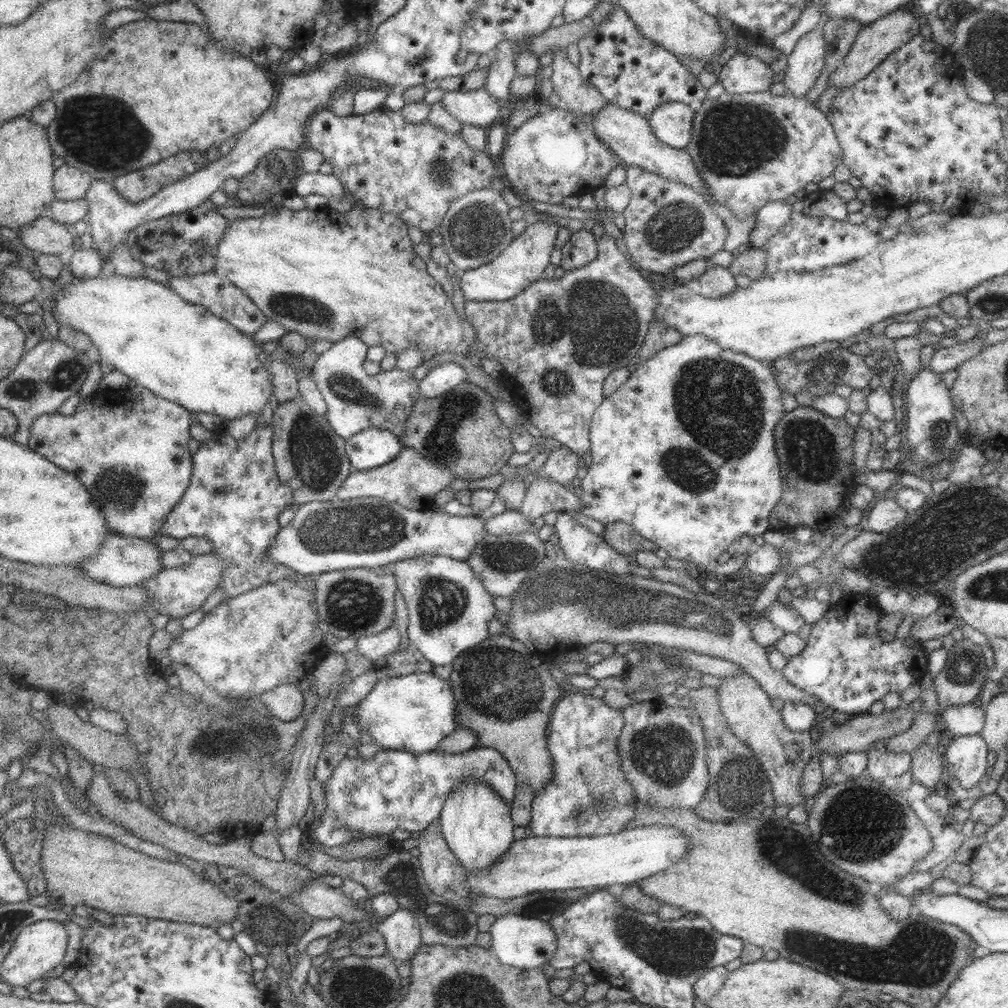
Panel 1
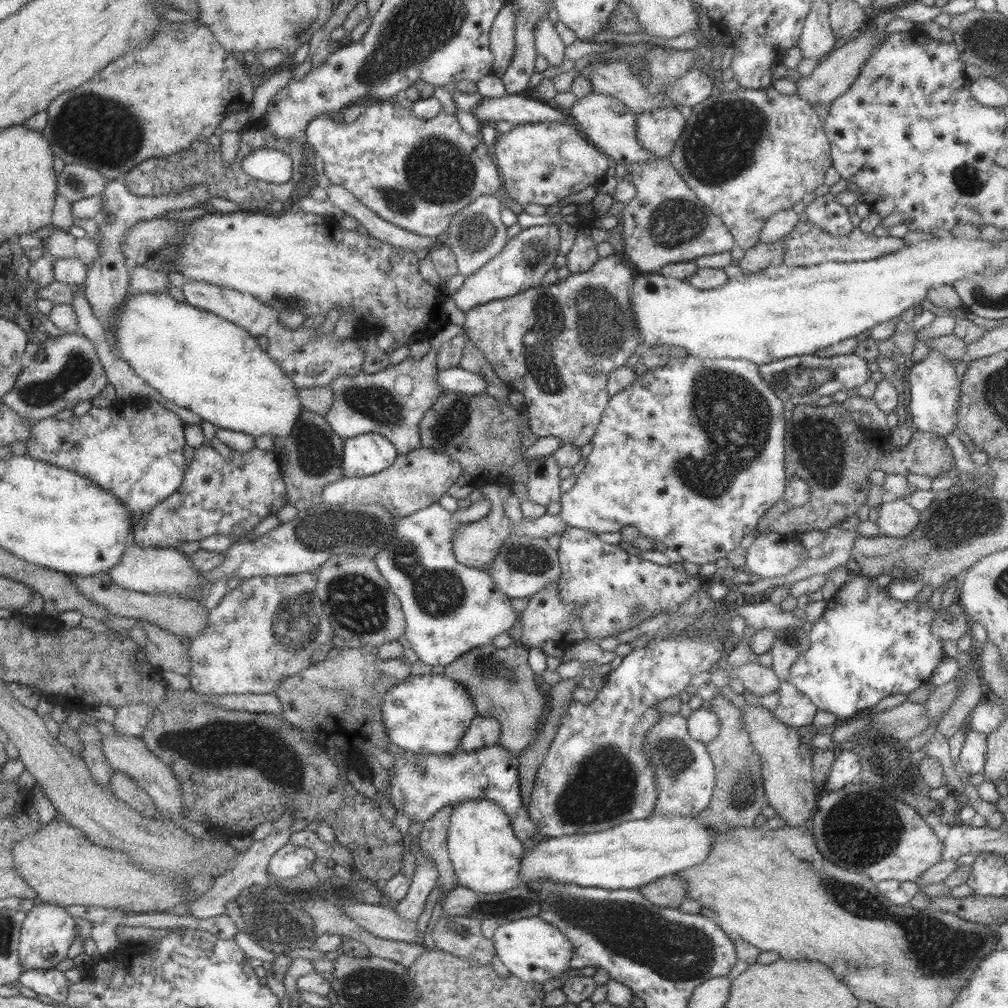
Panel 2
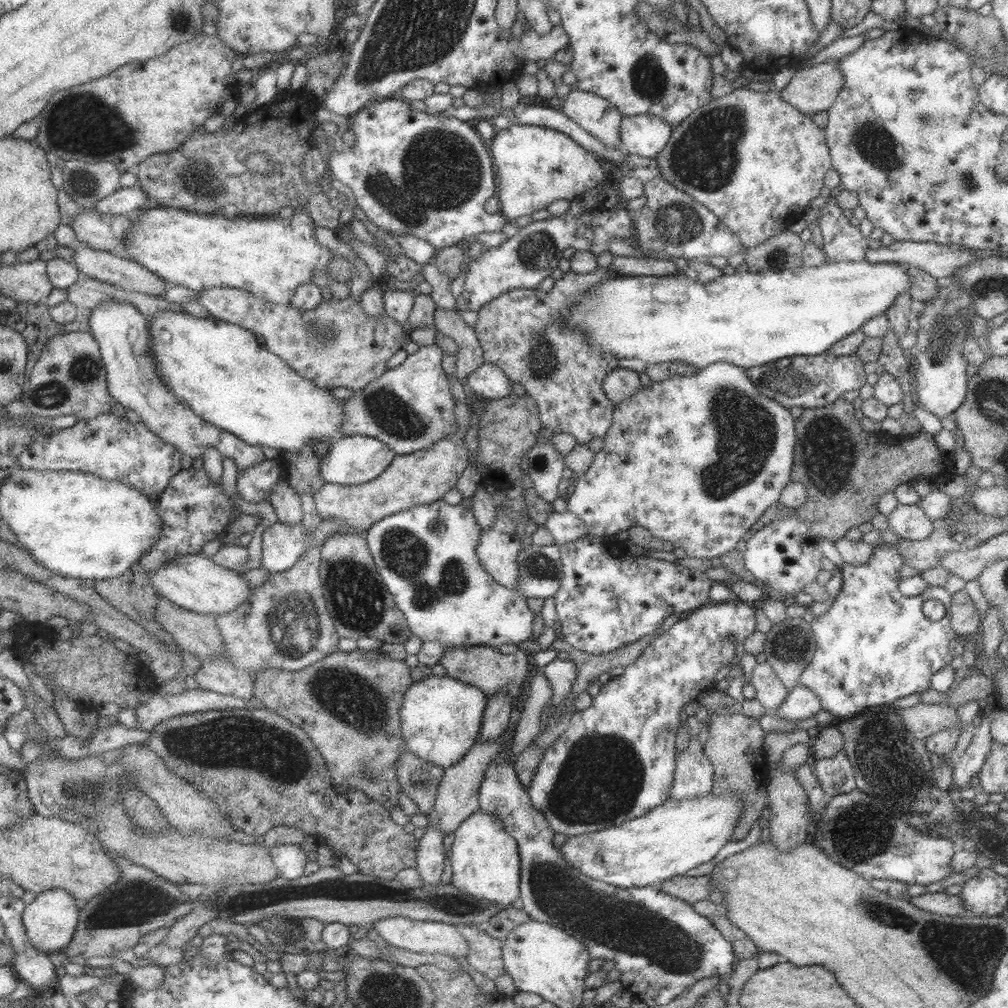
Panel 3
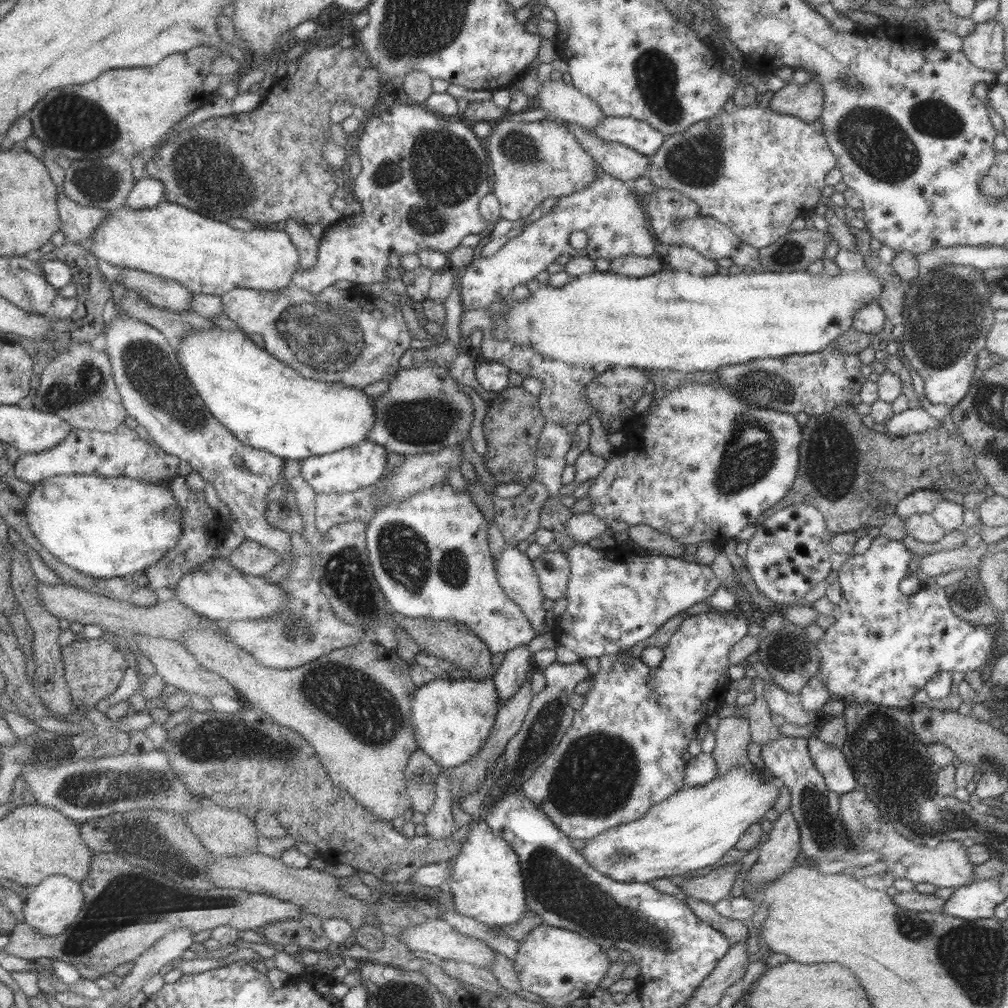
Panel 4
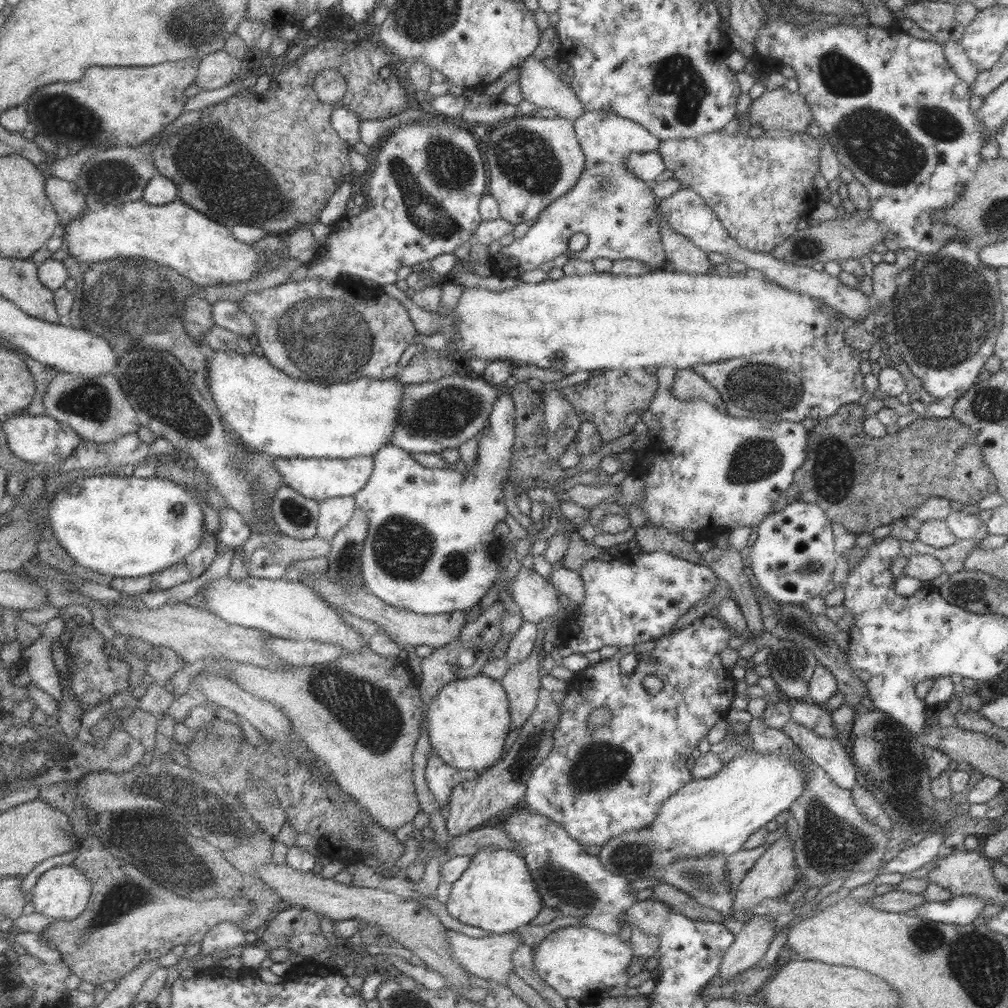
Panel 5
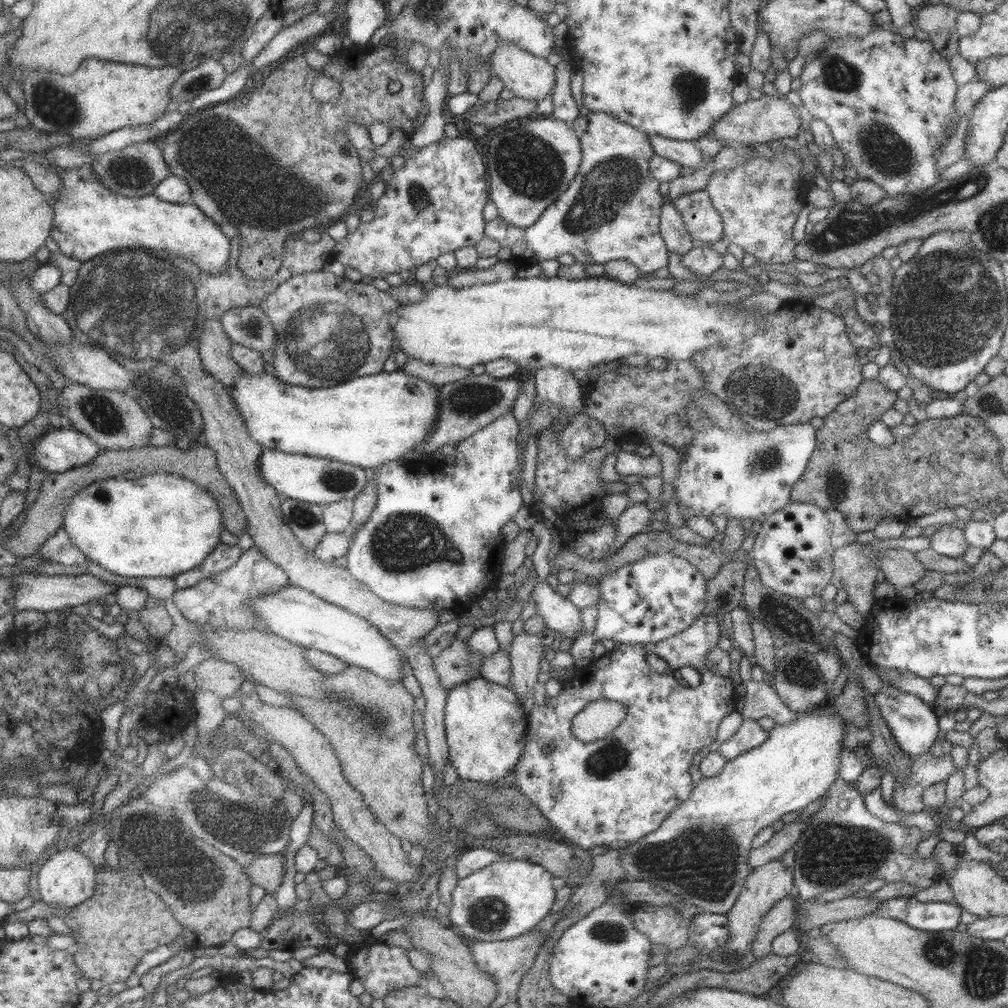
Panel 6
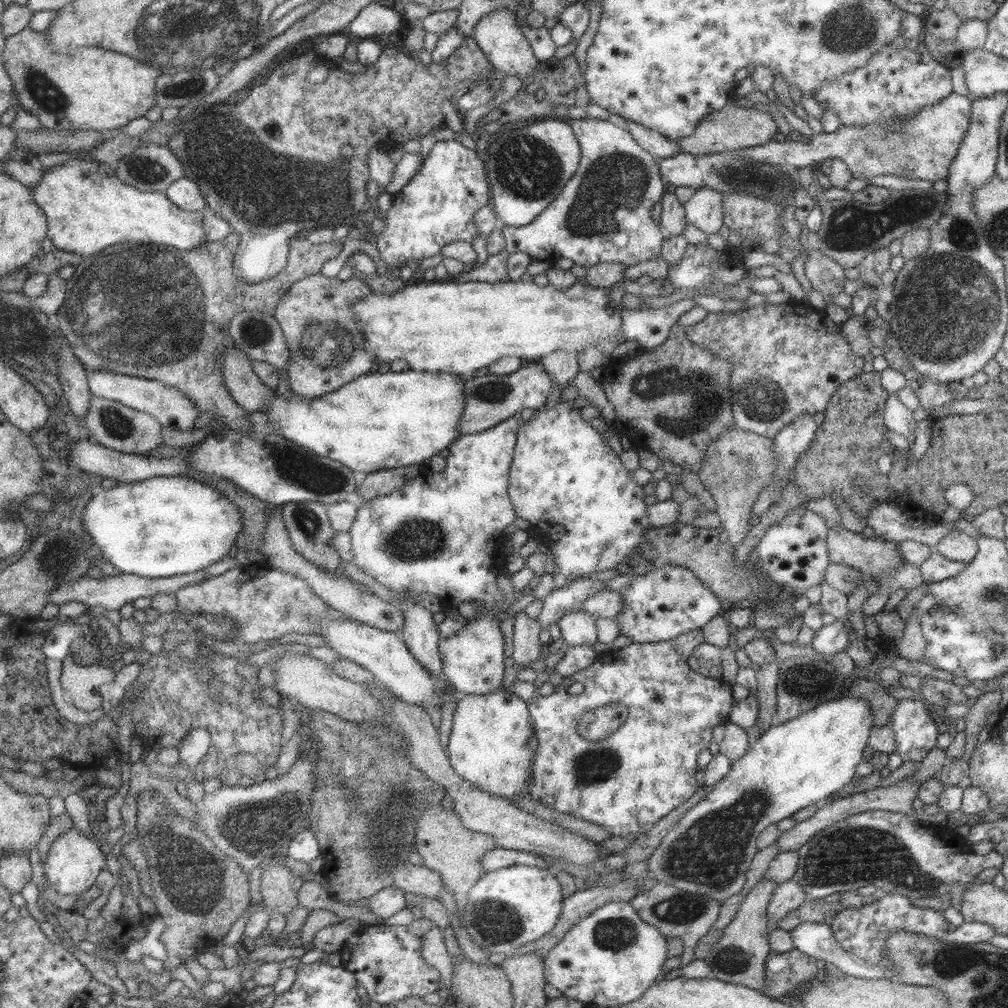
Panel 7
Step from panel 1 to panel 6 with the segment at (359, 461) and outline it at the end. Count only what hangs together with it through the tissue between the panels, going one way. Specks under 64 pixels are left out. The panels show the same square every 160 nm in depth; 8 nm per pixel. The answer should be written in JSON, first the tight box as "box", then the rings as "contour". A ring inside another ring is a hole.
{"box":[258,447,369,506],"contour":[[[265,447],[262,448],[258,458],[258,473],[261,480],[284,499],[289,498],[319,506],[355,499],[369,478],[368,470],[351,464],[302,454],[287,454]]]}

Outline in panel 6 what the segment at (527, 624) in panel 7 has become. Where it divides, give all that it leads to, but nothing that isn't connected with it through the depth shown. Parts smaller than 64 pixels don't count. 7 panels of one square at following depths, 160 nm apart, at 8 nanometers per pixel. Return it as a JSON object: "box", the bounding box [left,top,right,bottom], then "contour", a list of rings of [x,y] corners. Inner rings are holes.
{"box":[509,632,548,704],"contour":[[[521,632],[512,638],[509,650],[511,671],[509,688],[515,692],[521,704],[521,700],[536,689],[539,661],[548,655],[548,650],[535,635]]]}

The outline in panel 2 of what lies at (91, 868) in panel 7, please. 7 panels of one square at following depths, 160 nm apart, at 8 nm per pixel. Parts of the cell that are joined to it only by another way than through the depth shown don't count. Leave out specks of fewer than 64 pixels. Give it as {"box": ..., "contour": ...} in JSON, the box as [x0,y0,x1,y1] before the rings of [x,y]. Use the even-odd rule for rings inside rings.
{"box":[20,902,77,970],"contour":[[[45,902],[33,906],[24,920],[20,938],[20,957],[24,970],[54,968],[59,962],[63,962],[77,938],[77,929],[75,917],[66,906]]]}

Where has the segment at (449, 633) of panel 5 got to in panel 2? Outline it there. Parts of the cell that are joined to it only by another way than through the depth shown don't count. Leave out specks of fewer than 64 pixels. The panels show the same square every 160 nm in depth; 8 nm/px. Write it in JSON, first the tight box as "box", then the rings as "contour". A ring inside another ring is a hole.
{"box":[442,644,547,756],"contour":[[[489,644],[465,652],[462,656],[445,666],[445,672],[442,673],[447,678],[455,680],[456,683],[462,684],[464,689],[467,689],[469,696],[472,698],[476,716],[490,716],[498,720],[500,733],[496,743],[499,743],[501,747],[505,748],[506,751],[512,752],[515,756],[518,756],[536,737],[536,732],[539,730],[543,718],[541,715],[543,714],[543,704],[545,704],[545,698],[547,698],[547,696],[543,697],[537,690],[535,679],[533,679],[537,675],[529,668],[527,657],[528,650],[523,646],[511,644],[506,648],[499,649]]]}

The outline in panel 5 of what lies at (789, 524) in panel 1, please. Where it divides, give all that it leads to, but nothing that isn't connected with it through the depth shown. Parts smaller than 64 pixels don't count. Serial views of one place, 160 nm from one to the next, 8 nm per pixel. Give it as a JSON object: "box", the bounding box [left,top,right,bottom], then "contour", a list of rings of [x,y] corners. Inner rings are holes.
{"box":[771,403,996,535],"contour":[[[856,403],[843,404],[837,412],[819,420],[811,434],[808,433],[807,450],[802,465],[794,472],[793,482],[779,499],[771,512],[777,512],[791,502],[818,505],[832,523],[837,523],[857,535],[869,535],[873,529],[893,523],[895,520],[913,515],[919,504],[929,497],[947,499],[954,506],[976,506],[979,501],[996,492],[996,480],[987,468],[981,447],[973,439],[969,427],[955,417],[925,418],[910,422],[898,431],[873,439],[864,432],[863,406]]]}

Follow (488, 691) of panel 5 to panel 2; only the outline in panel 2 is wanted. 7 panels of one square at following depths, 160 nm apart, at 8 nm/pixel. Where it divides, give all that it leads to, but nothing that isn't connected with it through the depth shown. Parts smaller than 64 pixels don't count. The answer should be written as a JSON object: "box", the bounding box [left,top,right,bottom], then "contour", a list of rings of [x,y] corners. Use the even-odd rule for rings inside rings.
{"box":[380,673,476,755],"contour":[[[427,673],[408,676],[394,684],[380,704],[385,735],[407,754],[443,755],[460,748],[460,738],[476,716],[467,689],[443,674]]]}

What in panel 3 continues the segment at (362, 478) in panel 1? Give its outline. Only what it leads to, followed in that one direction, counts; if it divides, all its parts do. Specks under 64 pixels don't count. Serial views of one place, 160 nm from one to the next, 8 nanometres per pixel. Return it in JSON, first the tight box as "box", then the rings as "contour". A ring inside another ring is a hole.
{"box":[313,402,470,535],"contour":[[[455,402],[455,430],[449,436],[437,440],[429,448],[395,455],[391,462],[373,480],[355,486],[323,483],[313,495],[314,508],[321,519],[341,520],[354,533],[364,535],[371,525],[385,516],[440,500],[444,492],[455,486],[468,465],[464,435],[470,420],[470,408],[465,402]]]}

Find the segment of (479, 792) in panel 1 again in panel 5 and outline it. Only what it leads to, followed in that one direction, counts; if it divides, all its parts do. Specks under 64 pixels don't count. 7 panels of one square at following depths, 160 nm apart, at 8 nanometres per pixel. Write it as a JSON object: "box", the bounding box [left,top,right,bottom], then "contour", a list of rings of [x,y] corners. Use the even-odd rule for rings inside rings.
{"box":[444,846,541,935],"contour":[[[490,846],[472,855],[472,861],[455,882],[444,904],[451,918],[480,928],[489,935],[511,933],[537,916],[541,910],[537,887],[518,851]]]}

